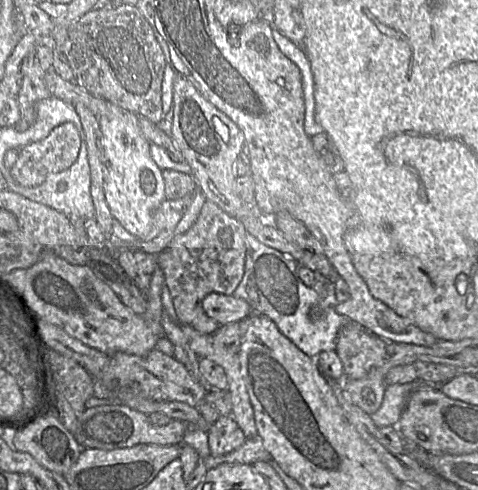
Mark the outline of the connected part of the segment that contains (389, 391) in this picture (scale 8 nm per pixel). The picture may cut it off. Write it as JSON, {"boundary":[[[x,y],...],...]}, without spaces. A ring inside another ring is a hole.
{"boundary":[[[418,377],[412,382],[387,386],[383,402],[378,411],[371,415],[371,419],[378,428],[395,426],[414,392],[423,388],[440,390],[440,386],[442,385],[418,379]]]}

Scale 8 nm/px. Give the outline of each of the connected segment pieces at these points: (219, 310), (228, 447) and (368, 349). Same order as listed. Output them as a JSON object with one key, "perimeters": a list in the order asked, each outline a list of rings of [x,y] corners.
{"perimeters":[[[[219,293],[208,294],[202,301],[202,307],[220,325],[241,321],[253,313],[245,300]]],[[[230,416],[219,417],[207,430],[211,455],[222,456],[241,447],[247,440],[236,421]]],[[[350,322],[339,331],[334,351],[343,364],[344,379],[361,379],[385,360],[386,341],[357,322]]]]}

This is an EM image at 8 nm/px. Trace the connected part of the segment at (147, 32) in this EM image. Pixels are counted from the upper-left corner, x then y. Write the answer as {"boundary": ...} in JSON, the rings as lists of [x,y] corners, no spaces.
{"boundary":[[[108,4],[87,12],[68,28],[63,52],[75,83],[152,123],[163,119],[162,82],[167,61],[152,26],[136,5]]]}

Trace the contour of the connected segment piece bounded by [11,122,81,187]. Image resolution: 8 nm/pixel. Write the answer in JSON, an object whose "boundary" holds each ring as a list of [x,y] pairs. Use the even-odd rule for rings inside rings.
{"boundary":[[[63,123],[55,127],[41,141],[22,148],[11,168],[11,176],[22,186],[34,187],[43,183],[50,175],[68,169],[77,159],[81,146],[80,134],[73,123]]]}

